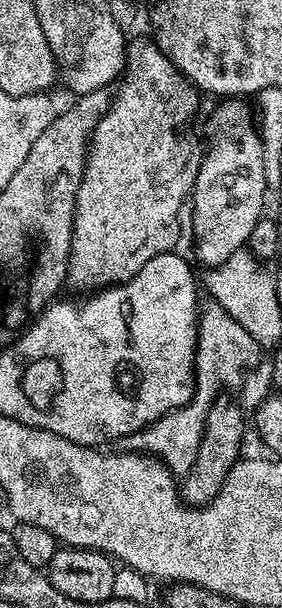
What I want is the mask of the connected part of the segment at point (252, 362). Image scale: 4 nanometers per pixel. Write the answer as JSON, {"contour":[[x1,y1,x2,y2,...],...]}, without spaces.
{"contour":[[215,301,201,302,196,320,196,391,185,407,166,413,158,421,154,421,142,431,135,431,127,436,129,448,138,451,149,451,160,462,165,463,173,476,183,477,194,465,194,457,198,457,198,445,202,445,202,433,206,429,206,413,210,413,210,405,221,394,222,389,239,388,248,372,262,363,260,357,261,340,250,337,230,313,222,309]]}

